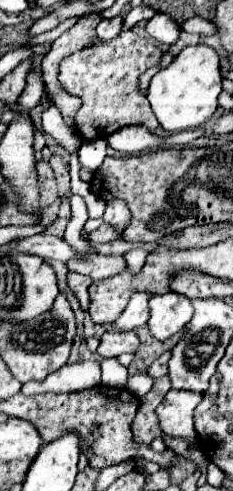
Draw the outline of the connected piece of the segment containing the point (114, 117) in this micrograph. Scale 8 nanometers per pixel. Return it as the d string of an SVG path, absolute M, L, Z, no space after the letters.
M132 30L122 32L116 40L82 48L60 62L58 82L64 92L82 98L80 110L74 114L74 128L84 140L108 138L116 130L142 124L150 132L158 130L158 120L148 100L136 90L138 76L161 62L163 52Z

